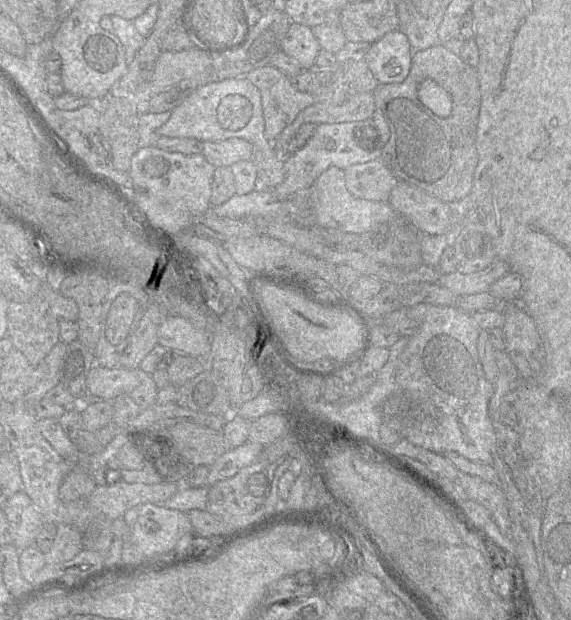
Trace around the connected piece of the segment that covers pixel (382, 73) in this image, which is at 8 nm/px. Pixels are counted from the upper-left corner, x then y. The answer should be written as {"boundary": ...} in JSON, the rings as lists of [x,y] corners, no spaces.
{"boundary":[[[397,29],[372,43],[364,61],[380,84],[399,83],[409,73],[413,52],[406,35]]]}

